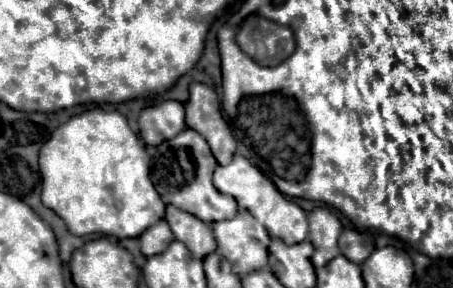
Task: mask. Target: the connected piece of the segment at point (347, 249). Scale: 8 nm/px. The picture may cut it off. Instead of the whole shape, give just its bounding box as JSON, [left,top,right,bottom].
[339,229,375,263]

